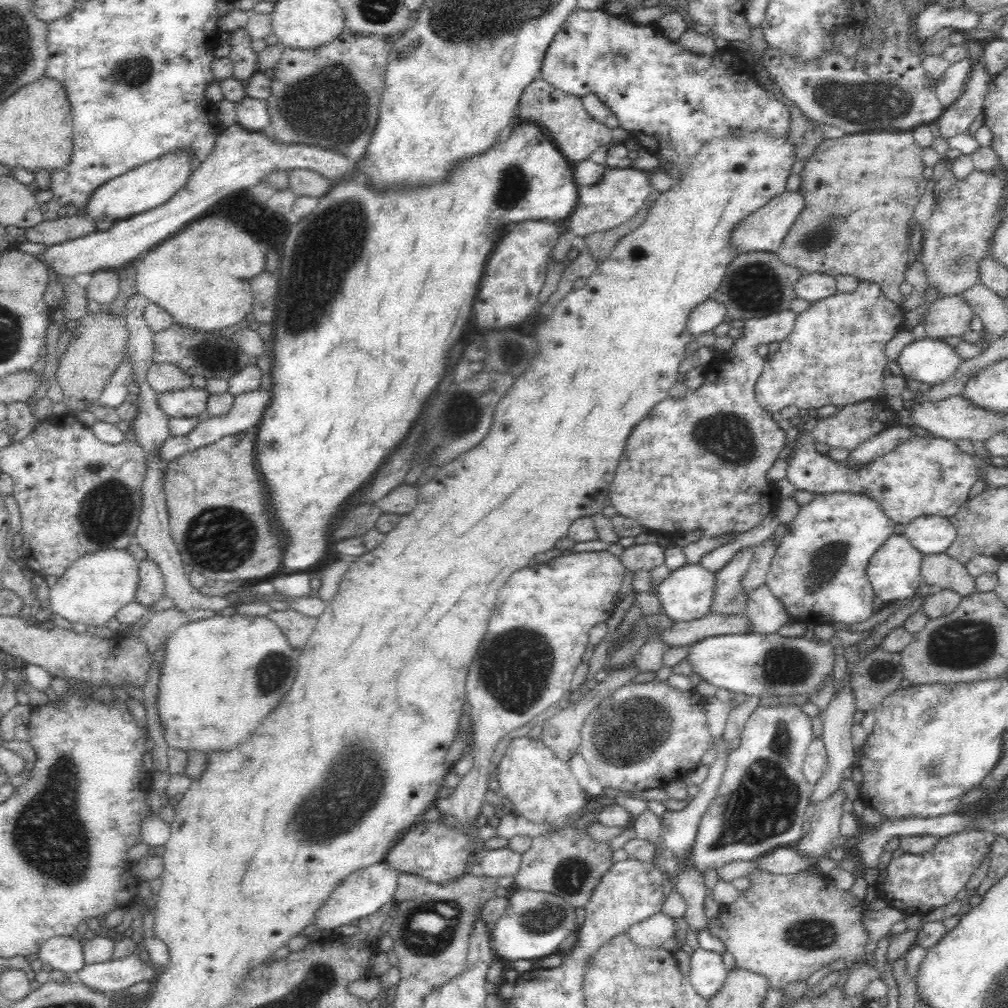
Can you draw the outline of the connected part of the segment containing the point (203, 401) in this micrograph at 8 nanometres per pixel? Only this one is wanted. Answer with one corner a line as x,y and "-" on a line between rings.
182,388
159,393
157,405
170,418
198,417
207,408
207,400
210,393
206,388

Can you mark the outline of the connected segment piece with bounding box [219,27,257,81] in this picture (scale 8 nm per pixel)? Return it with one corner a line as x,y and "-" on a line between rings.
245,27
220,32
219,42
225,42
231,46
228,57
233,64
234,78
246,81
257,71
257,52
252,48

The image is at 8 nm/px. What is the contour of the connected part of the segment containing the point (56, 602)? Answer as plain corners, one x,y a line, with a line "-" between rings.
110,548
108,550
96,550
77,558
66,569
66,572
59,577
52,586
49,594
51,610
53,615
62,616
73,625
80,623
90,627
104,625
110,621
122,609
122,607
134,600
138,586
139,561
132,557
127,548

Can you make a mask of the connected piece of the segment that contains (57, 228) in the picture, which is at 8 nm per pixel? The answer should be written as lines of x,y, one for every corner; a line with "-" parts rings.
79,211
74,216
66,216
58,220
43,220
40,224
26,229
25,240
40,242
48,247
91,233
98,220
88,219
86,212

